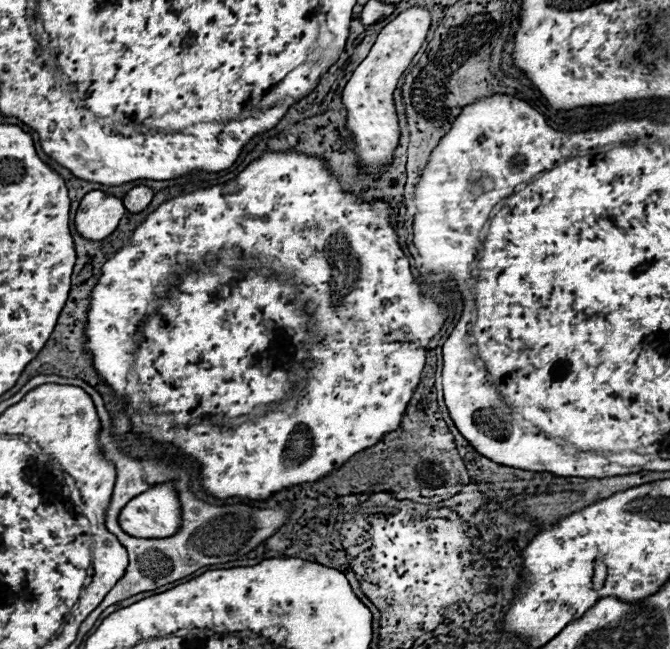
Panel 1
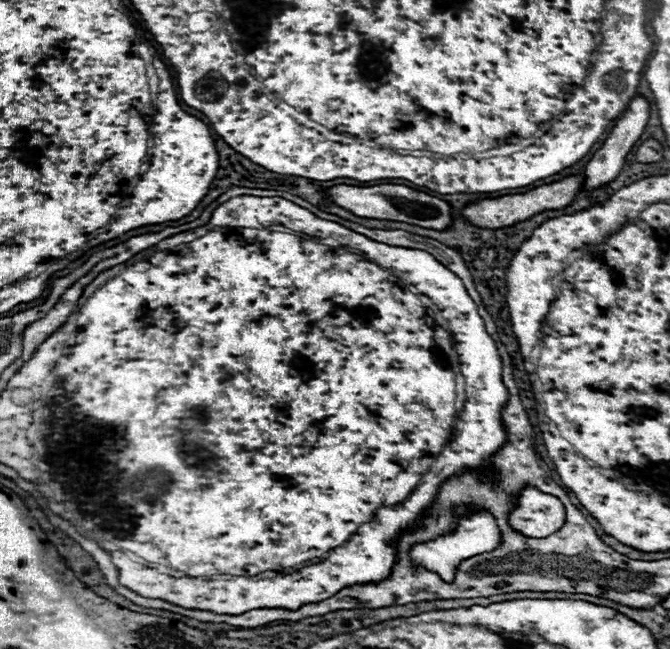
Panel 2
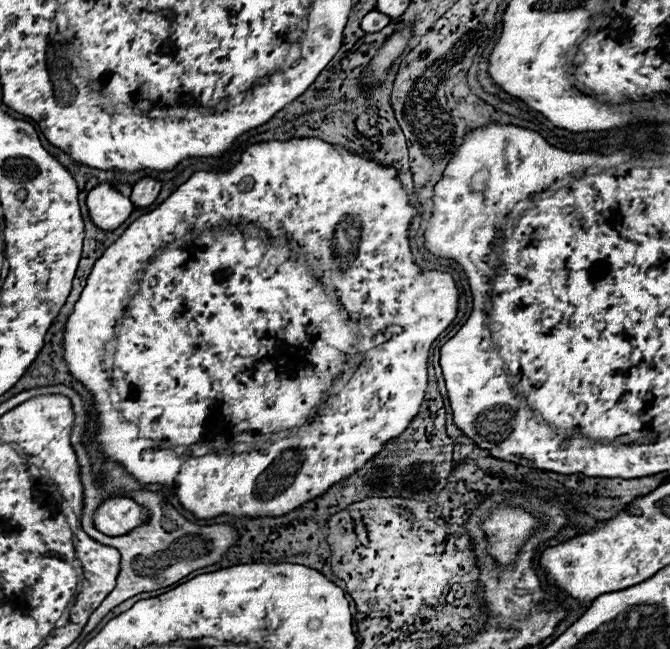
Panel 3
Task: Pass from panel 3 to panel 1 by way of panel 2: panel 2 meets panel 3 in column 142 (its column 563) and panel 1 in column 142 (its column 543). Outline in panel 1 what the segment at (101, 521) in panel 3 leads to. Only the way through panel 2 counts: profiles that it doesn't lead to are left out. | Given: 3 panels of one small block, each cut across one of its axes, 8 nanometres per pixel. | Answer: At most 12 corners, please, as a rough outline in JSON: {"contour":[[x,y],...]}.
{"contour":[[174,482],[150,486],[120,512],[136,538],[168,538],[182,524]]}

